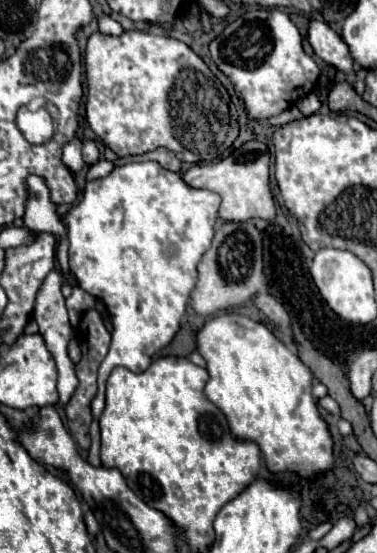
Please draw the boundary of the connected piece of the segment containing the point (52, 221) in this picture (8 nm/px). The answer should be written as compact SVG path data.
M30 175L26 179L28 189L28 201L26 201L26 213L24 213L24 225L30 231L48 231L59 238L56 258L61 271L68 275L70 273L68 263L68 239L62 217L58 213L58 205L50 197L50 189L46 185L44 177Z

